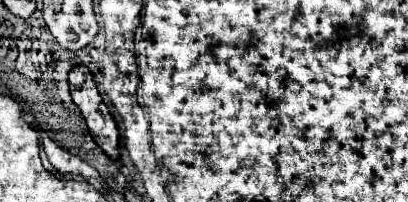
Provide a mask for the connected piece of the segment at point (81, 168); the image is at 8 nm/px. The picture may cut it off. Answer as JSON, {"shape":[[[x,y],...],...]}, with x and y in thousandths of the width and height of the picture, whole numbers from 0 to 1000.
{"shape":[[[123,713],[113,723],[113,752],[118,752],[118,792],[123,812],[137,832],[137,851],[147,851],[152,871],[162,861],[181,861],[181,871],[201,871],[206,891],[221,891],[221,881],[240,881],[240,851],[211,812],[206,792],[176,772],[172,752],[162,752],[157,733],[137,723],[137,713]]]}

